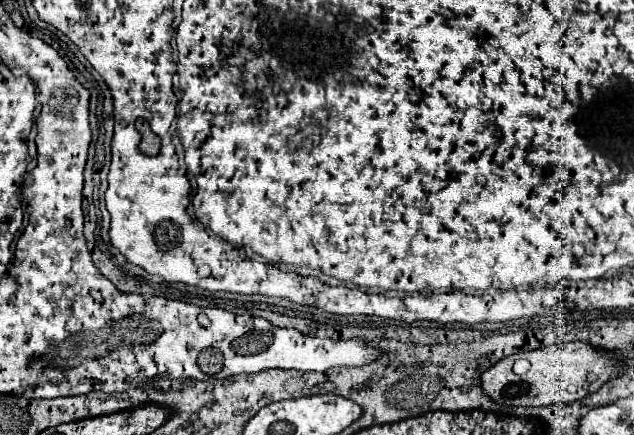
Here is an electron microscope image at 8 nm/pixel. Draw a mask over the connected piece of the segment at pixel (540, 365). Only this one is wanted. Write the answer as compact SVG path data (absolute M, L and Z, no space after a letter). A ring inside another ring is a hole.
M567 342L531 352L517 352L499 360L481 374L481 388L493 402L501 406L549 406L557 402L569 404L573 400L581 400L599 390L599 386L613 376L617 376L617 370L607 354L593 350L593 346L587 342ZM523 358L529 362L529 370L517 374L515 362Z

